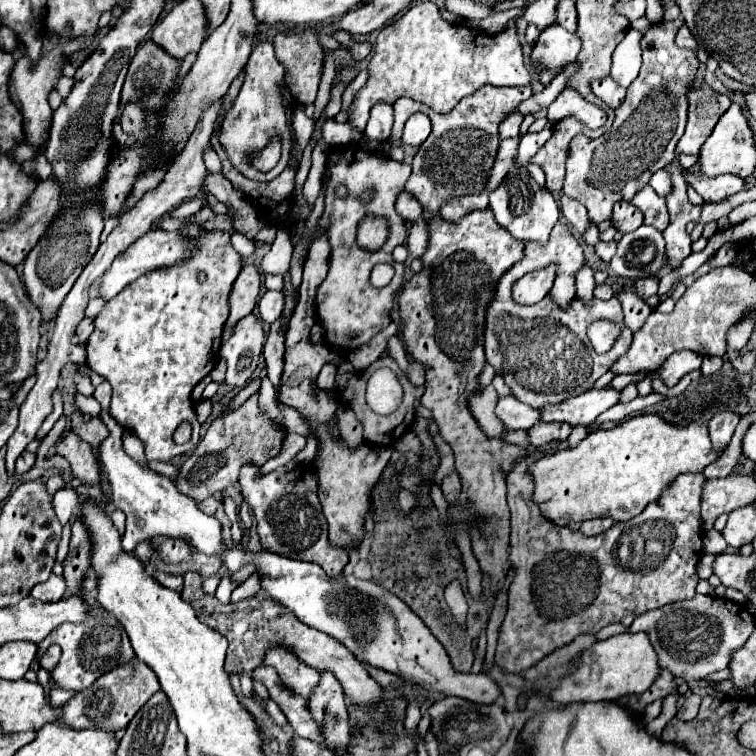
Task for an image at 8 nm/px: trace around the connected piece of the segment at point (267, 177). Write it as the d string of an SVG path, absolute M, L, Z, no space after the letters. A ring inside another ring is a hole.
M261 42L249 62L247 68L244 68L245 79L235 102L231 104L231 108L225 112L223 122L221 122L221 132L219 132L219 142L223 146L223 150L227 152L231 164L247 178L255 178L255 174L259 172L257 168L249 162L251 156L262 150L270 140L279 136L282 144L282 156L279 163L271 170L271 172L259 172L257 180L259 182L271 182L275 176L279 176L287 167L291 154L291 134L287 138L289 126L287 126L287 103L284 103L282 89L287 88L285 82L285 68L281 62L277 62L275 52L273 52L273 44L271 42Z

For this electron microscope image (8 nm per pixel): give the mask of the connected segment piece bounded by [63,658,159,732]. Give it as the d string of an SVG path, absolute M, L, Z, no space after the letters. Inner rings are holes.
M137 658L109 670L107 674L99 676L87 690L75 692L73 698L63 706L63 722L73 726L75 730L85 728L101 728L101 730L121 730L129 724L133 714L159 690L159 680L155 672Z

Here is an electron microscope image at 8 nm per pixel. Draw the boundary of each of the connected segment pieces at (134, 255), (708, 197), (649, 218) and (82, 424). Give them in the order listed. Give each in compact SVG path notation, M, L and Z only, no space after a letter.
M157 228L149 230L143 238L137 238L127 250L123 250L123 254L119 254L119 258L115 258L115 262L107 268L107 274L103 274L103 278L101 278L99 298L111 300L129 282L133 282L141 274L147 274L147 272L151 272L155 268L173 266L173 264L181 262L183 258L187 258L189 252L191 252L191 242L187 238L183 238L179 232L163 232L163 230L157 230Z
M685 172L687 184L693 186L705 202L721 202L727 196L745 190L745 180L735 176L735 174L723 174L719 178L703 178L697 174L689 174Z
M649 184L639 194L635 194L631 204L635 204L645 214L645 224L655 226L661 232L667 228L669 214L667 214L665 200L661 196L657 196L657 192Z
M75 412L71 416L71 430L83 438L85 442L91 444L91 448L95 450L95 458L99 460L99 442L103 442L107 436L109 436L109 430L107 426L99 420L99 418L91 418L91 420L85 420L81 412Z

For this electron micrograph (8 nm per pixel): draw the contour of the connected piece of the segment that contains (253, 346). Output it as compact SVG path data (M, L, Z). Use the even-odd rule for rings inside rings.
M249 314L237 322L233 336L221 346L221 354L227 358L227 384L231 388L243 388L259 366L263 350L263 328L261 322Z

